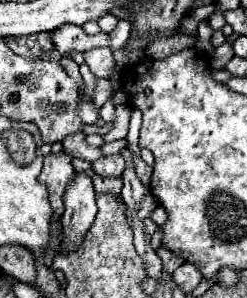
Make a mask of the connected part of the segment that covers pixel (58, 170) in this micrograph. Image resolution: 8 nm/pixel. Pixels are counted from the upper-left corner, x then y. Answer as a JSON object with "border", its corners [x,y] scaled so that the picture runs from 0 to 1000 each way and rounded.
{"border":[[[283,510],[178,523],[178,564],[154,604],[178,611],[202,638],[202,685],[219,705],[219,738],[243,732],[259,711],[259,644],[300,591],[308,591],[308,570],[291,557]]]}

